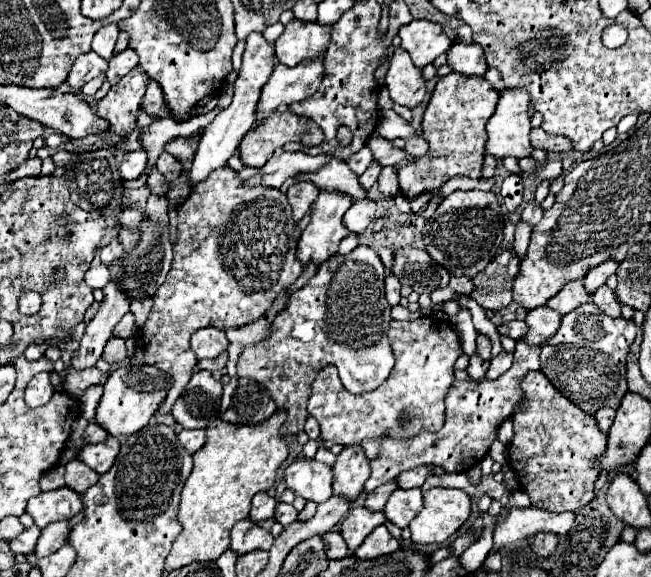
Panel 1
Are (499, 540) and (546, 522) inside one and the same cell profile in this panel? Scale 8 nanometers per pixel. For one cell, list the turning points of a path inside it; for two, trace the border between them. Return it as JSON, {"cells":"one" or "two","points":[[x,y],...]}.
{"cells":"one","points":[[520,521]]}

